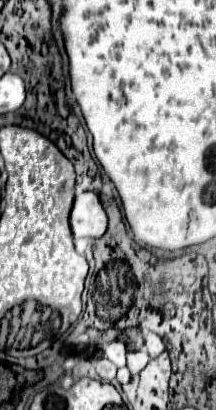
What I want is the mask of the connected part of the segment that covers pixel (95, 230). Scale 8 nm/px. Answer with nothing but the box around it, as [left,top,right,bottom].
[70,191,108,237]

